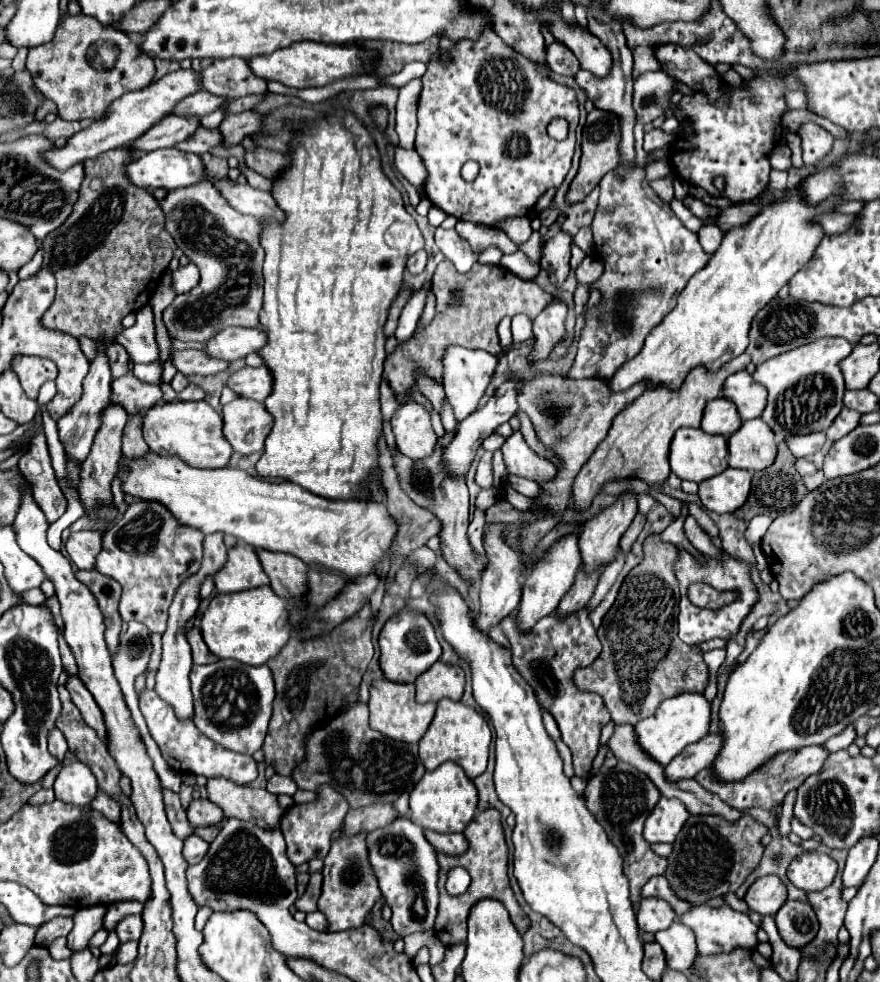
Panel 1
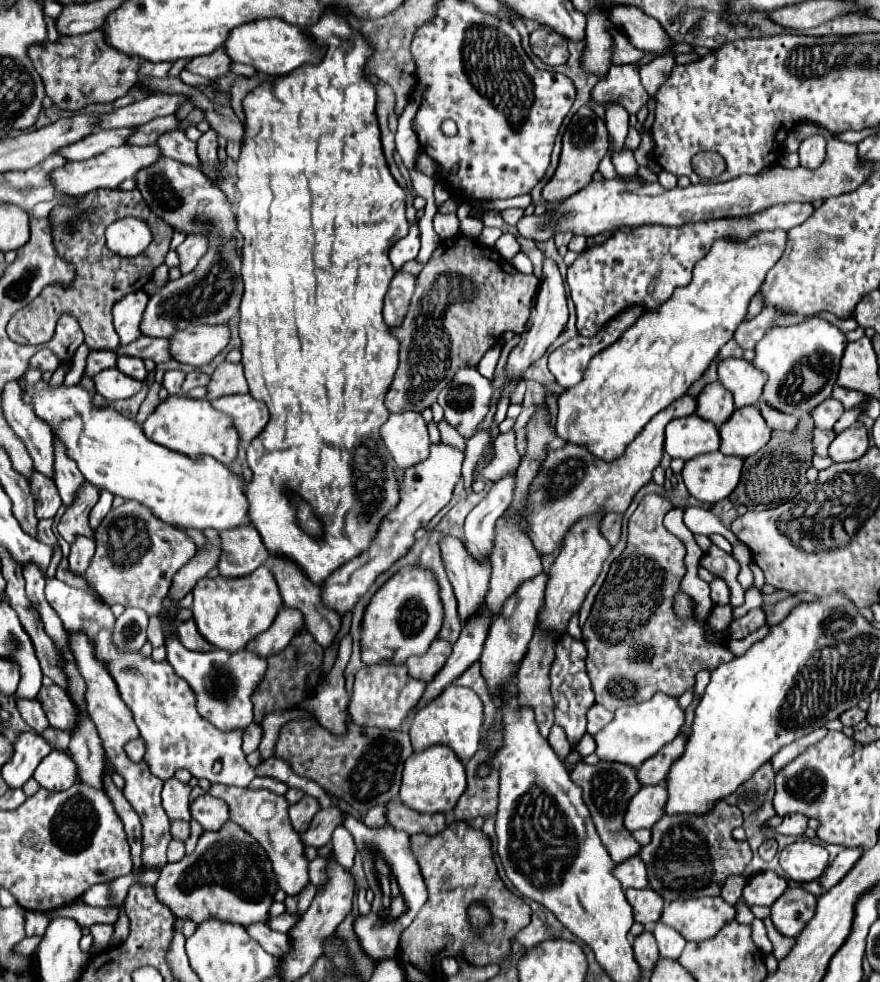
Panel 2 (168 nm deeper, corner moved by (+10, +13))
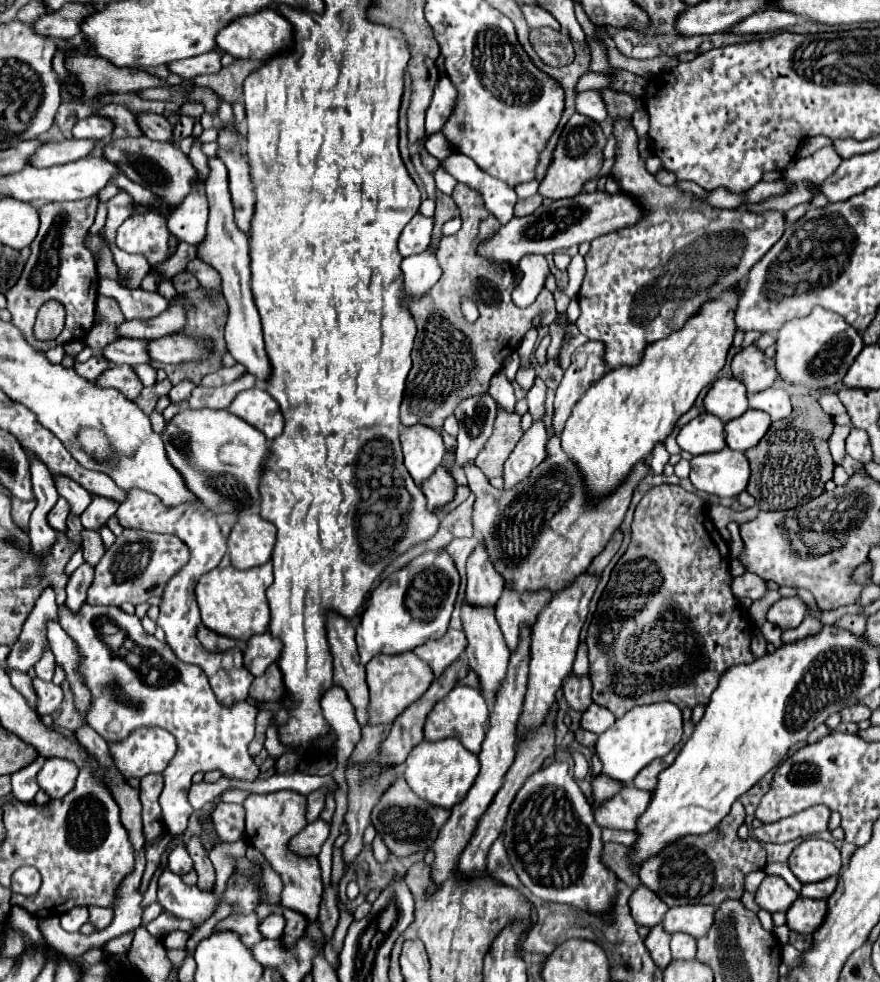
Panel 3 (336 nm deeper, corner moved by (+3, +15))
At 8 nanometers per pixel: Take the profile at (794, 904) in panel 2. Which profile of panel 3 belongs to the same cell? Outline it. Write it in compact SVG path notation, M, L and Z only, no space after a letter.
M796 899L796 905L792 905L786 913L788 927L796 933L814 933L820 927L820 921L824 919L824 913L828 911L826 899Z

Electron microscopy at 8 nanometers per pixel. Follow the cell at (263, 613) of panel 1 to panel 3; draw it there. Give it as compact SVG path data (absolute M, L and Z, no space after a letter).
M264 563L260 567L252 567L246 571L240 571L236 567L226 569L212 569L200 581L196 583L194 595L196 603L200 607L202 623L226 637L232 637L236 641L248 641L252 635L266 633L270 625L270 607L266 601L266 587L272 585L272 563Z

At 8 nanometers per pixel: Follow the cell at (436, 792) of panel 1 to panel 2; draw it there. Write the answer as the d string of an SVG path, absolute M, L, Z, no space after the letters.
M433 745L427 751L415 753L411 759L405 761L399 799L407 807L419 813L447 813L457 805L465 789L467 789L467 779L465 779L463 763L457 759L457 755L449 747Z

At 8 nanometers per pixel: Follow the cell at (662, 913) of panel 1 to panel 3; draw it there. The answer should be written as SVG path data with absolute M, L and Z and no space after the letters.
M638 885L630 897L630 913L638 925L654 927L662 923L666 911L668 907L664 905L664 901L660 901L660 897L656 897L656 893L652 893L644 885Z

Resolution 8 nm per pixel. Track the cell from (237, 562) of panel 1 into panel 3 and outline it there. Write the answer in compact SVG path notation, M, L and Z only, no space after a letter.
M242 515L228 537L230 559L236 569L250 569L270 561L276 527L260 515Z

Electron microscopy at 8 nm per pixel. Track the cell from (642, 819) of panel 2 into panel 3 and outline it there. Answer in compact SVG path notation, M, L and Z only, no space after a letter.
M628 785L594 809L594 821L598 827L632 831L636 827L636 819L646 811L650 797L652 795L648 791Z

